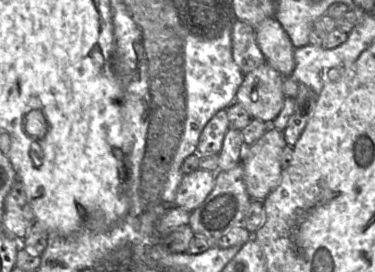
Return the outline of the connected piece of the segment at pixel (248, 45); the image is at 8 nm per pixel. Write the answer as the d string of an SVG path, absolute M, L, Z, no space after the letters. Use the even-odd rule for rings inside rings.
M241 20L233 23L232 55L244 75L267 63L258 46L255 30Z

